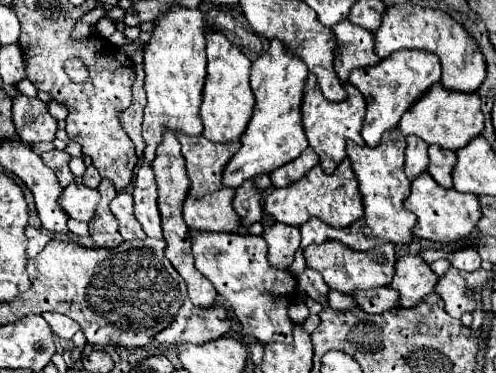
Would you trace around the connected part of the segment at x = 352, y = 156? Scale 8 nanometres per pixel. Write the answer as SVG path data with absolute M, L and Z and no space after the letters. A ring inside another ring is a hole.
M391 128L389 132L385 132L385 136L381 138L379 146L369 148L367 144L355 144L355 142L347 142L347 156L353 164L353 172L359 180L359 192L363 196L363 206L365 206L365 214L353 222L347 228L333 228L325 222L321 222L319 218L309 218L303 226L299 226L301 232L301 248L307 248L309 244L323 244L325 240L339 240L345 246L353 248L353 250L369 250L373 246L379 244L409 244L413 240L411 236L411 228L417 222L417 216L413 216L411 212L405 212L405 196L409 196L409 188L411 182L407 180L405 172L403 172L403 158L405 158L405 136L401 134L399 128Z

